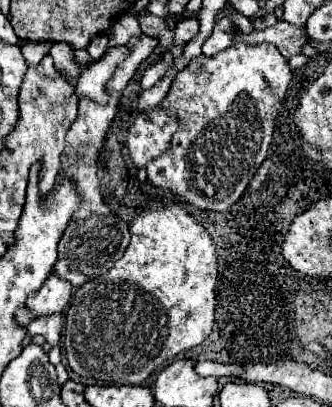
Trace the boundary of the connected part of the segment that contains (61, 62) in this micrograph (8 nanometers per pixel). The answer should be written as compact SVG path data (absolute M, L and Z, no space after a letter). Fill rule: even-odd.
M55 42L55 44L51 46L49 54L51 54L53 62L55 62L55 68L57 68L57 70L65 70L65 72L67 72L69 76L73 76L73 78L77 78L77 74L83 70L81 66L77 66L77 64L73 62L73 50L71 50L71 46L65 44L65 42Z

